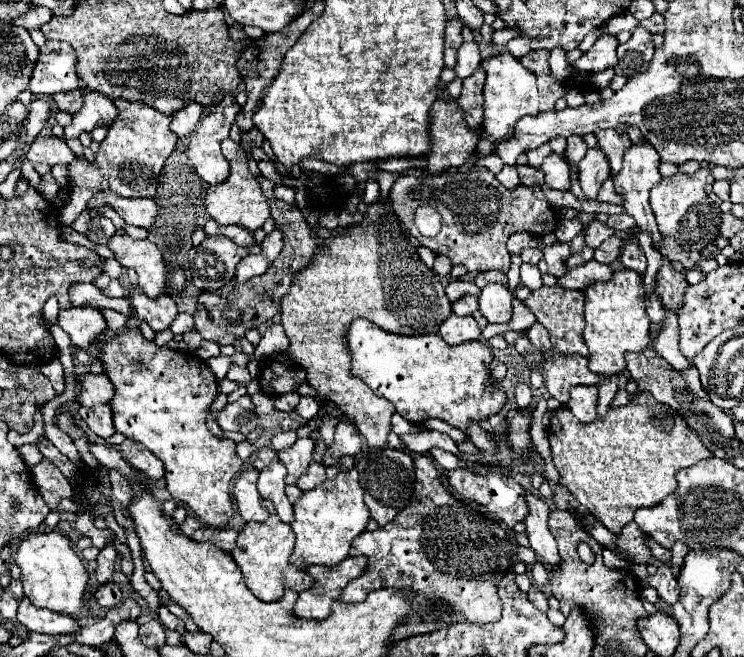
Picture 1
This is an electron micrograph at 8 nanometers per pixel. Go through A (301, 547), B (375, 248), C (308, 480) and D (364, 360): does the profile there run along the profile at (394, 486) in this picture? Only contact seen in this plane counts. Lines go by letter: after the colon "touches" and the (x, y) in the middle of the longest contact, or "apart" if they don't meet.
A: touches (363, 492)
B: touches (374, 447)
C: apart
D: apart

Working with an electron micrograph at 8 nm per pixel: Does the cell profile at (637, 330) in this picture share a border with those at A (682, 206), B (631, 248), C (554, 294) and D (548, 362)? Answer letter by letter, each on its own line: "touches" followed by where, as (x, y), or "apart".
A: apart
B: touches (634, 270)
C: touches (583, 324)
D: touches (590, 369)

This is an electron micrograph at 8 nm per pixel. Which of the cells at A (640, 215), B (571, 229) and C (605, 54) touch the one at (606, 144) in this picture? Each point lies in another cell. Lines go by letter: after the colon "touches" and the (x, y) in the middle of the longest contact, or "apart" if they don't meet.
A: touches (622, 161)
B: apart
C: apart

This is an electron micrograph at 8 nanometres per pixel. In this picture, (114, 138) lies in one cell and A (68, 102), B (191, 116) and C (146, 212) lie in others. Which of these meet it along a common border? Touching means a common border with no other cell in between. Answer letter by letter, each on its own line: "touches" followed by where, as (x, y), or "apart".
A: apart
B: touches (170, 128)
C: touches (116, 194)

